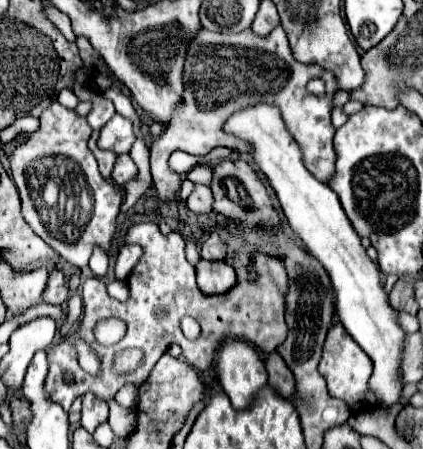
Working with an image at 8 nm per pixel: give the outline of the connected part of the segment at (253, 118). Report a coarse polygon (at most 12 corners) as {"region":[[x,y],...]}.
{"region":[[277,106],[225,130],[253,144],[289,226],[325,266],[341,324],[399,404],[405,332],[337,194],[307,174]]}

